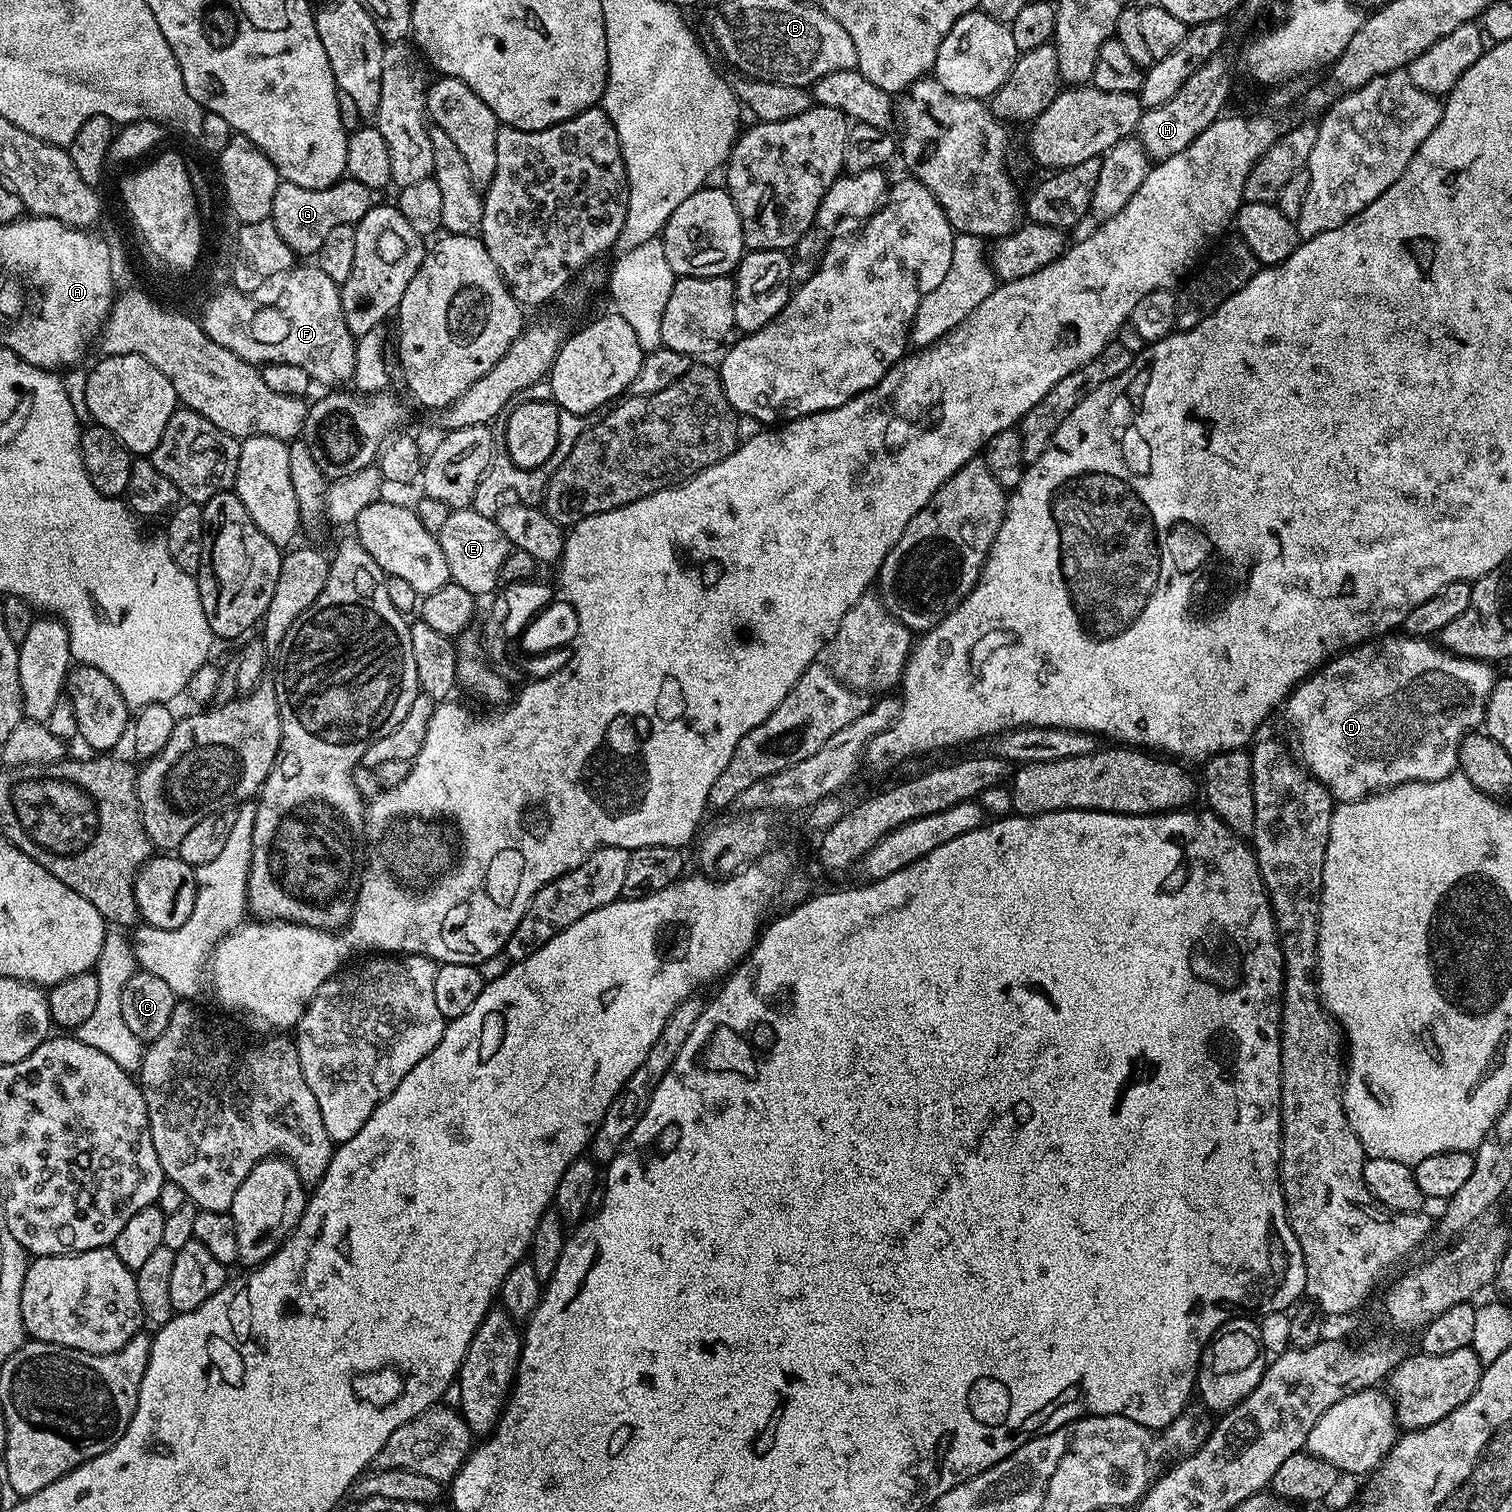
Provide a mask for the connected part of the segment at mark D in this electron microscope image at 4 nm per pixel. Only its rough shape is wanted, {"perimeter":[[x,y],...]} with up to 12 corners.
{"perimeter":[[1385,634],[1282,713],[1351,802],[1457,771],[1493,665]]}

